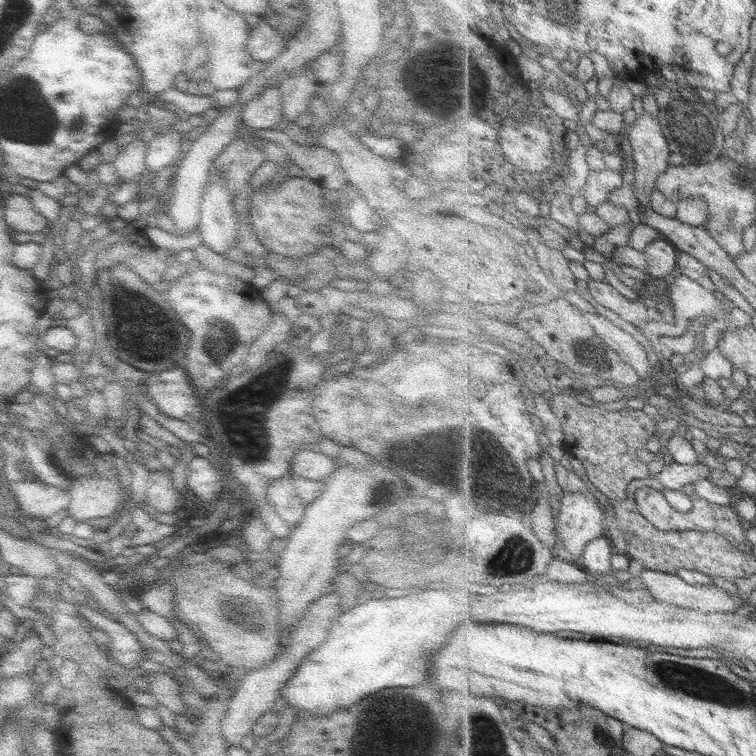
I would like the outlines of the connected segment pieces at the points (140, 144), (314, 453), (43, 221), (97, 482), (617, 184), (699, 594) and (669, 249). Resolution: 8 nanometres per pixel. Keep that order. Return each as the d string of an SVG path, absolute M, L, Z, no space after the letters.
M132 138L132 142L128 143L126 147L120 148L120 153L113 162L120 177L118 186L140 180L142 173L147 169L148 148L149 143L144 142L142 138Z
M300 450L292 460L291 476L324 483L337 469L339 461L318 450Z
M18 192L6 200L4 219L14 234L36 234L47 227L48 220L32 205L27 192Z
M80 476L71 479L71 482L68 512L76 522L111 516L122 503L120 477Z
M606 168L601 172L592 171L583 194L589 205L598 210L602 204L608 202L614 190L622 188L622 184L624 184L624 170L619 172Z
M646 568L642 570L640 578L656 598L664 598L664 602L676 602L678 606L692 606L696 610L708 612L736 613L750 604L749 598L744 598L738 592L732 594L717 585L693 585L677 574Z
M670 241L652 244L643 252L650 256L650 275L670 279L679 273L680 250Z

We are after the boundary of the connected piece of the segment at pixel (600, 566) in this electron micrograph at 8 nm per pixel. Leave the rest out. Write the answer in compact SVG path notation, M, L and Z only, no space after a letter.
M602 536L592 544L588 545L586 551L584 551L584 556L580 563L590 576L593 574L598 574L602 579L607 574L612 574L612 556L617 554L614 544L612 544L611 539L606 536Z

